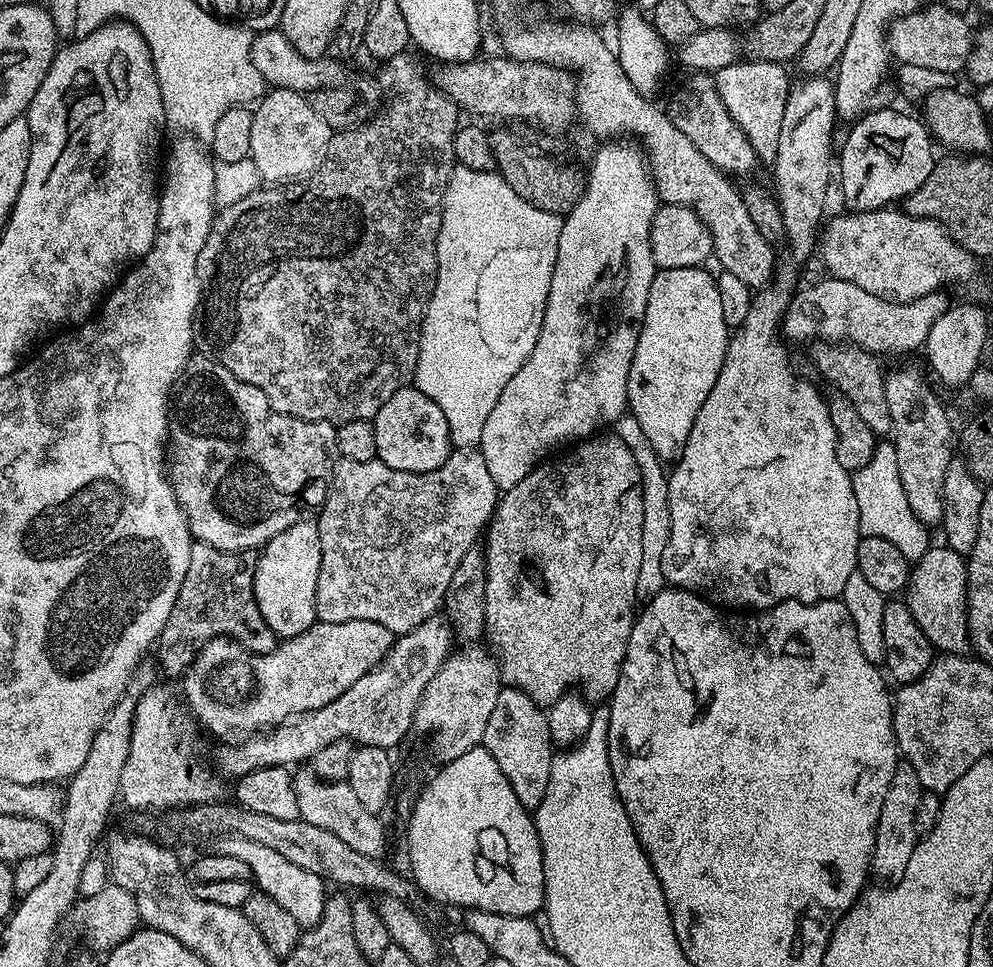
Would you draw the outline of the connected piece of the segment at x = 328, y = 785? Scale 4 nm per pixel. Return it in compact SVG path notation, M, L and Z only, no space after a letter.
M308 766L301 767L293 775L292 781L294 794L298 794L300 819L310 822L310 826L322 826L322 830L330 830L330 834L338 834L338 838L342 838L342 842L346 842L350 850L358 850L358 854L383 857L388 836L384 833L384 824L380 821L382 819L362 806L349 784L319 780Z

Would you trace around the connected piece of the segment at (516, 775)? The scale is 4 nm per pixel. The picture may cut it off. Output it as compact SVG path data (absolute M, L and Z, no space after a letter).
M507 686L501 687L498 703L486 721L486 734L482 746L490 754L490 758L494 758L494 762L498 762L498 770L502 770L502 774L506 774L506 782L510 782L510 787L514 789L518 802L522 802L522 806L529 810L542 806L542 798L546 798L546 786L550 786L550 770L554 755L554 743L548 725L547 711L541 705L533 702L522 690Z

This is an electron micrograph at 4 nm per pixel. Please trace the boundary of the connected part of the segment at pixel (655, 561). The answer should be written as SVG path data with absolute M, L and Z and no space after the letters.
M630 414L619 416L614 425L614 435L622 438L638 462L642 474L642 566L638 566L638 586L636 599L640 602L653 600L666 587L662 574L662 554L666 551L666 542L670 542L670 490L665 461L654 454L638 418Z

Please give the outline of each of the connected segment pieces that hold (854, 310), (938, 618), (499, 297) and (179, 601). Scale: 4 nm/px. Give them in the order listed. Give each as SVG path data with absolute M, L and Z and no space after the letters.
M835 278L827 279L820 280L817 284L810 285L809 288L801 287L792 293L792 301L788 303L782 321L782 336L785 341L847 342L873 354L912 352L915 348L920 350L925 347L927 336L934 322L937 322L939 316L950 307L949 301L944 301L940 292L931 292L929 296L923 296L917 300L897 303L895 300L885 300L882 296L870 294L854 282Z
M947 546L929 547L928 553L911 565L906 603L937 653L963 656L972 648L968 635L968 565L961 553Z
M459 166L453 167L450 182L446 186L442 214L446 230L440 235L441 288L434 296L432 308L426 316L425 339L416 363L414 384L422 390L422 394L426 394L426 398L431 398L442 409L442 414L446 414L446 426L450 426L453 449L476 448L479 445L482 438L482 426L486 426L486 417L490 414L490 410L494 410L494 402L498 402L502 390L506 390L506 382L510 382L510 378L514 378L514 374L522 370L526 358L530 358L530 350L534 350L534 342L538 342L538 334L542 330L542 318L546 314L550 278L554 274L556 260L504 260L504 192L509 192L509 190L510 186L495 171L483 172Z
M193 543L190 550L190 570L186 570L186 578L178 590L178 598L174 602L174 610L170 610L170 618L166 618L166 626L160 631L158 652L160 648L160 668L168 676L183 677L185 670L195 660L200 649L218 636L226 636L246 649L247 652L266 654L278 647L278 638L270 626L266 626L266 618L262 618L262 610L258 610L258 602L252 589L251 559L235 552L223 552L209 544Z

